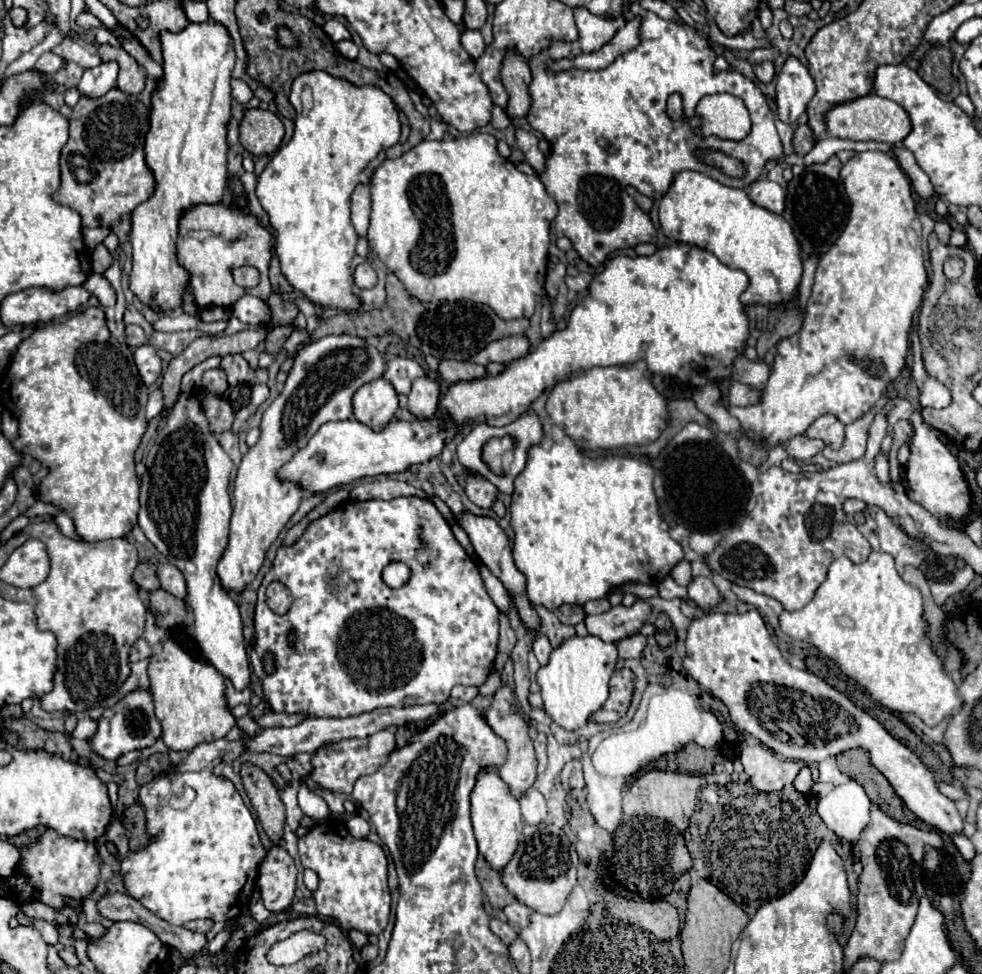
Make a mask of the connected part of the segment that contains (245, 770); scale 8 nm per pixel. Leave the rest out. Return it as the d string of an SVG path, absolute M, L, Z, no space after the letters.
M255 764L241 766L241 780L267 836L273 844L281 844L285 826L285 804L281 802L273 780Z

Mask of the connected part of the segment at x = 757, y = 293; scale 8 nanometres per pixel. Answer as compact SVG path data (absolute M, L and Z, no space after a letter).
M681 172L669 192L661 198L659 204L659 222L663 234L673 242L685 242L691 246L705 248L713 252L723 264L729 268L739 268L749 276L749 288L741 294L741 302L745 306L781 306L797 298L799 284L803 276L803 258L801 258L801 246L793 234L793 228L789 222L773 214L757 204L751 202L745 190L723 186L721 182L701 174L701 172Z

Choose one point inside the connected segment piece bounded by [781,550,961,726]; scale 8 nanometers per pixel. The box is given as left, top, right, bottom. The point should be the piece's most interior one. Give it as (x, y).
(864, 616)

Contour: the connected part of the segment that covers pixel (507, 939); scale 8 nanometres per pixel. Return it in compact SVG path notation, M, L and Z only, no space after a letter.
M491 918L491 930L493 930L495 936L501 938L501 942L505 946L511 946L511 942L517 938L517 932L513 930L513 926L509 926L507 922L501 922L497 918Z

